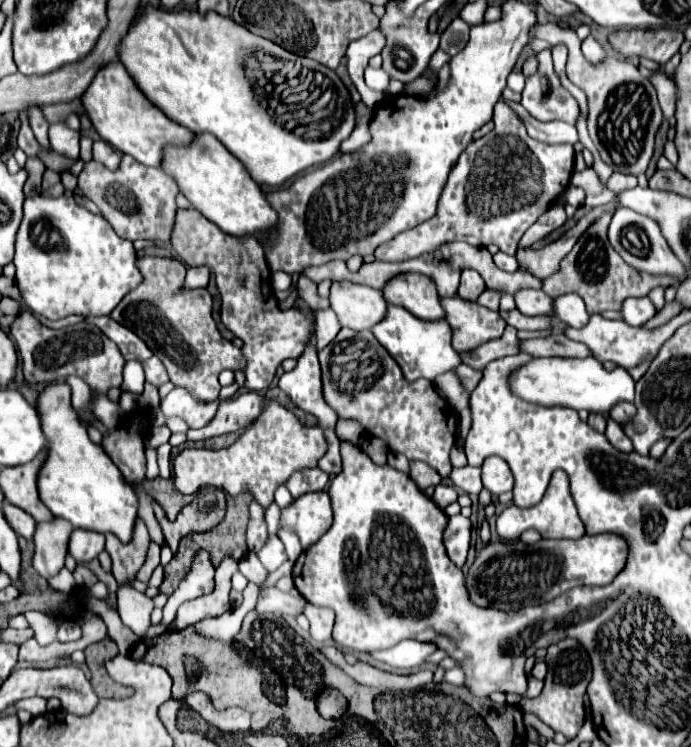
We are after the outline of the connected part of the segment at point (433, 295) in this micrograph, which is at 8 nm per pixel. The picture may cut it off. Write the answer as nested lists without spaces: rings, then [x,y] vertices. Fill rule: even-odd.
[[[401,274],[387,282],[383,296],[389,304],[407,308],[413,316],[421,320],[445,320],[445,310],[441,308],[441,296],[433,280],[421,274]]]

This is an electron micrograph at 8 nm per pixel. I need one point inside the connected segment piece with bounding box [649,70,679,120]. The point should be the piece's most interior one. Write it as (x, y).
(666, 90)

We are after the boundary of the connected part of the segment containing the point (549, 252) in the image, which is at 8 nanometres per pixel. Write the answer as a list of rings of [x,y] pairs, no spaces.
[[[607,204],[607,206],[599,206],[593,208],[589,214],[585,214],[569,232],[565,232],[565,236],[561,236],[557,242],[543,246],[541,250],[533,250],[533,248],[519,248],[515,258],[519,260],[519,268],[525,268],[525,272],[545,280],[547,276],[551,276],[553,272],[557,272],[559,262],[569,254],[569,250],[575,246],[577,238],[589,228],[591,222],[595,222],[607,208],[615,208],[615,204]]]

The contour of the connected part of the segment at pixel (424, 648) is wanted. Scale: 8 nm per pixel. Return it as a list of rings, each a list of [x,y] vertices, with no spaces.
[[[403,640],[393,648],[375,650],[371,652],[371,656],[395,670],[411,670],[423,664],[423,660],[433,652],[435,652],[433,644],[421,644],[417,640]]]

